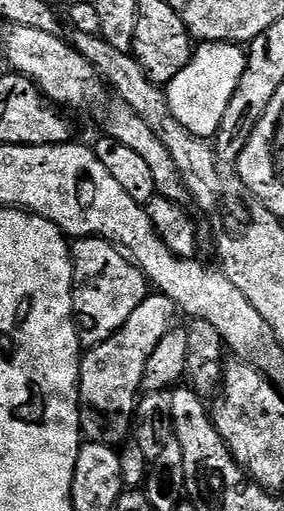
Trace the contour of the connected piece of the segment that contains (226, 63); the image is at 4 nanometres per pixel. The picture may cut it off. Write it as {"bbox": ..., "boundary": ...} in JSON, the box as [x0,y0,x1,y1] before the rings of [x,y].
{"bbox":[165,41,247,139],"boundary":[[[233,41],[201,42],[191,52],[188,67],[184,67],[184,71],[180,71],[180,75],[165,86],[172,115],[192,135],[210,139],[217,134],[220,119],[224,119],[224,111],[228,111],[232,95],[236,95],[236,87],[240,87],[240,75],[244,75],[247,56],[247,50]]]}

